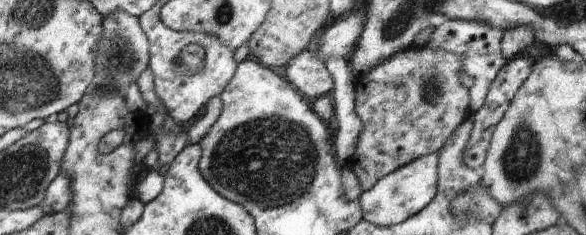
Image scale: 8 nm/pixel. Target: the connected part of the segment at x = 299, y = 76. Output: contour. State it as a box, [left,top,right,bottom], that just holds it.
[285,30,334,101]

